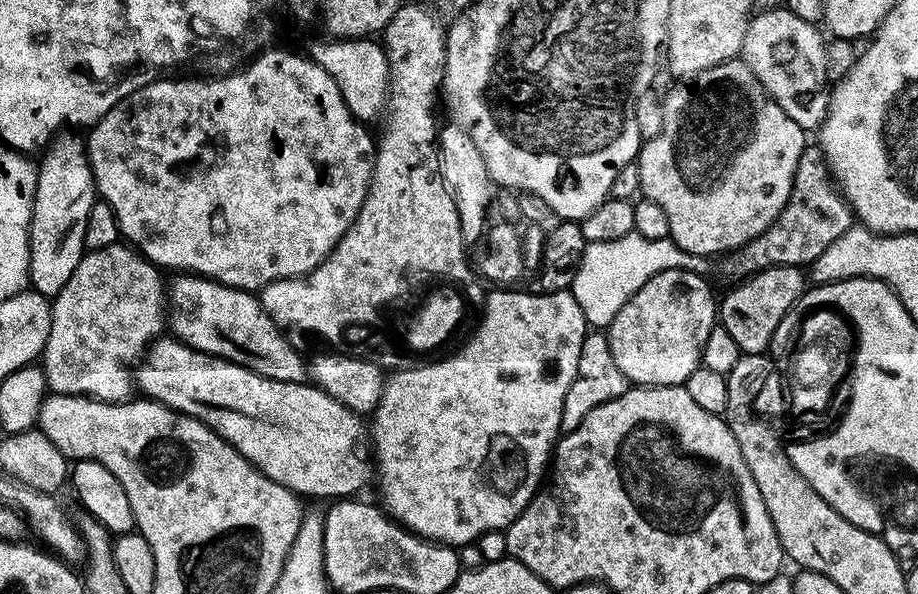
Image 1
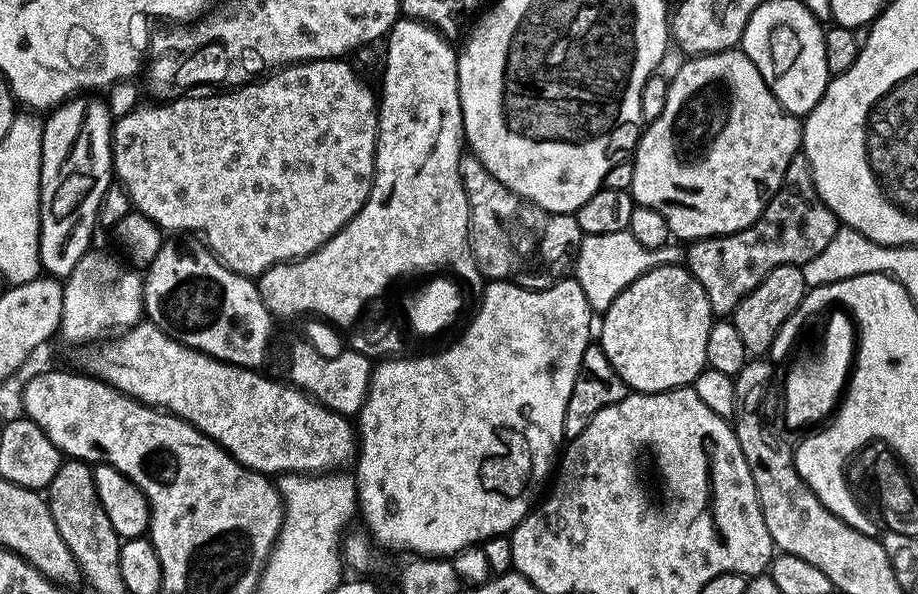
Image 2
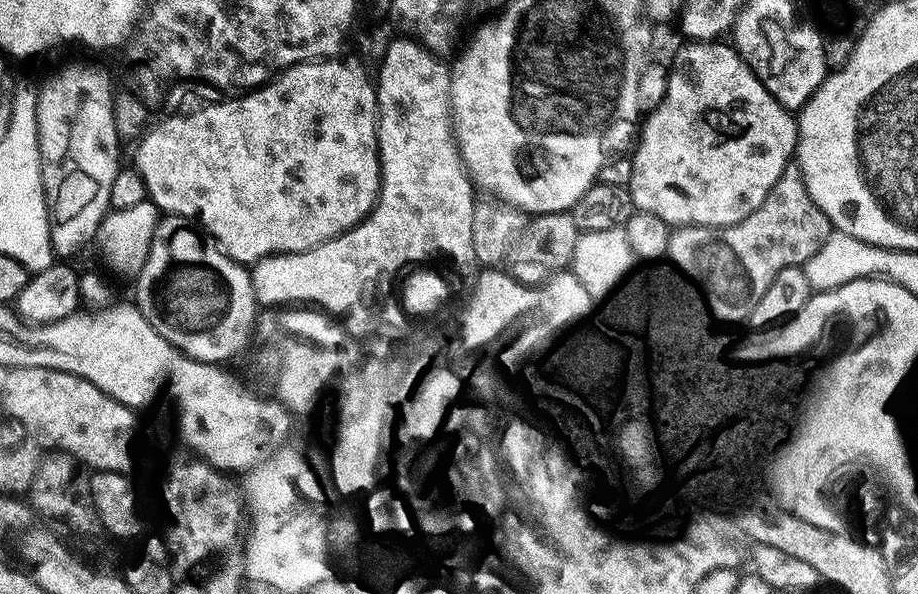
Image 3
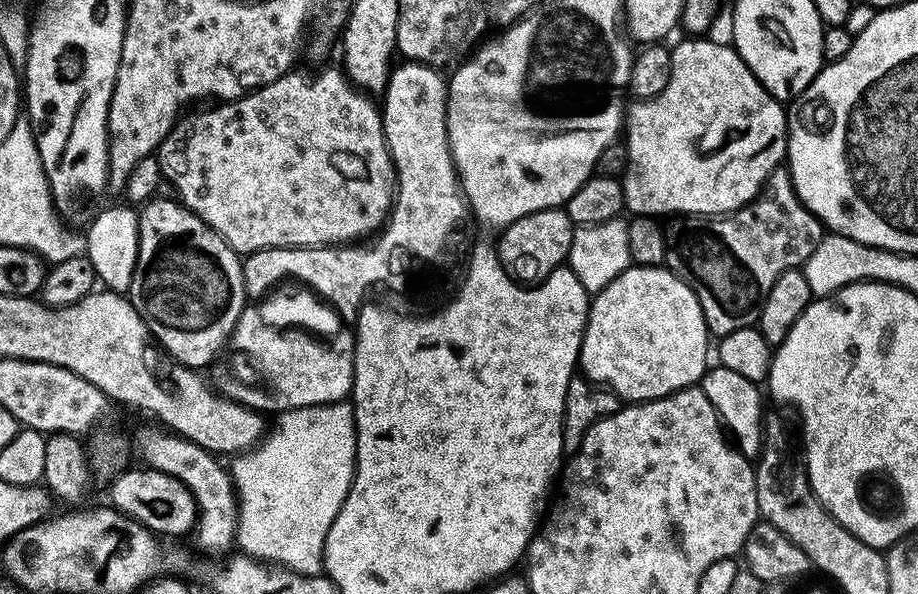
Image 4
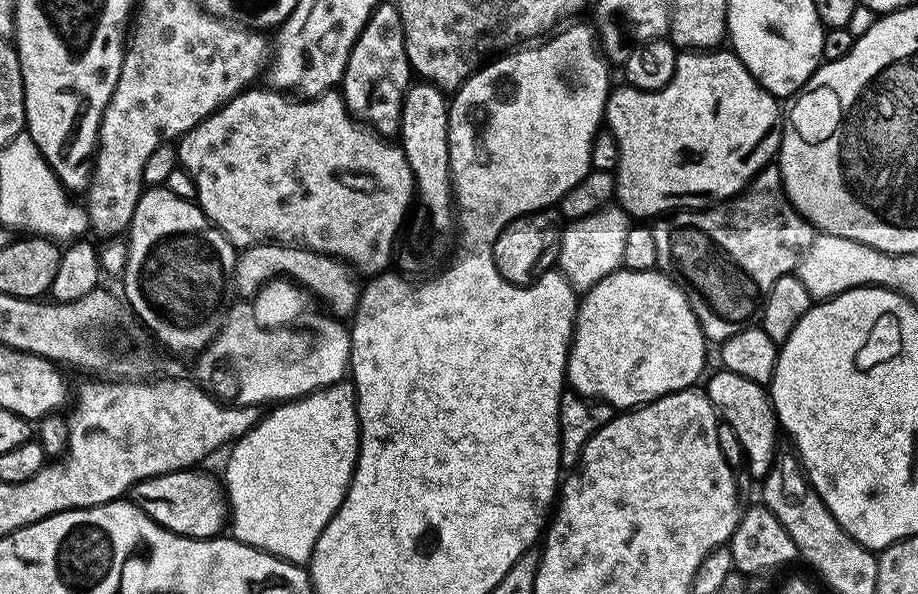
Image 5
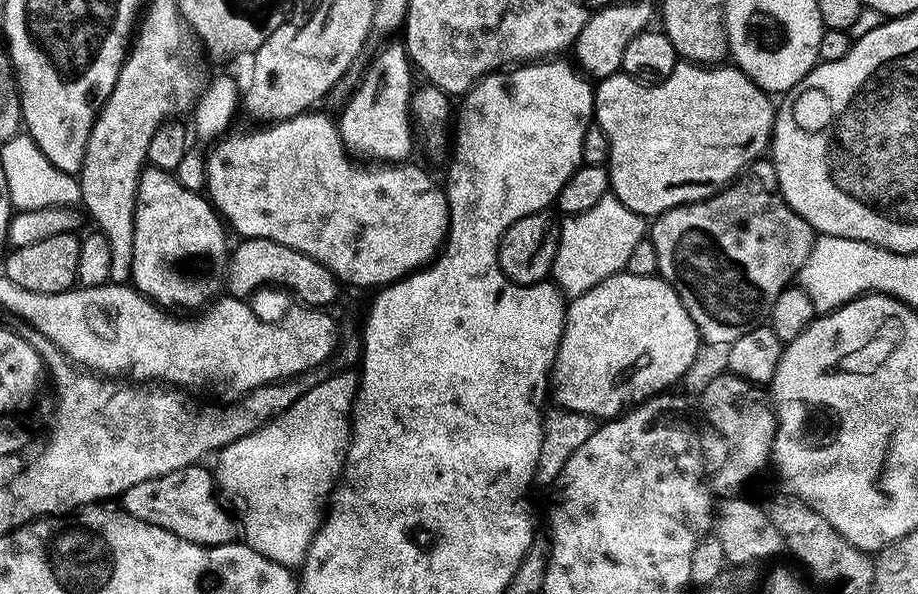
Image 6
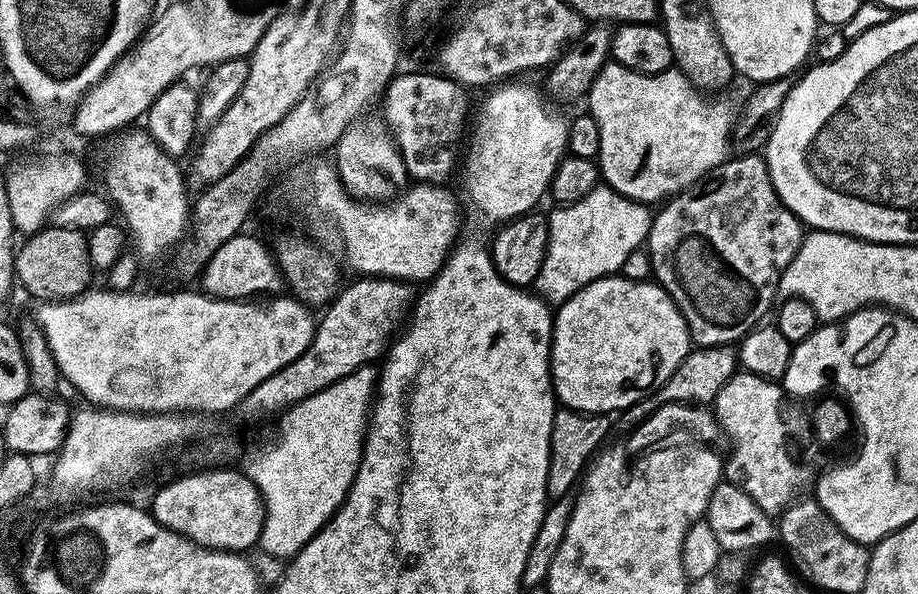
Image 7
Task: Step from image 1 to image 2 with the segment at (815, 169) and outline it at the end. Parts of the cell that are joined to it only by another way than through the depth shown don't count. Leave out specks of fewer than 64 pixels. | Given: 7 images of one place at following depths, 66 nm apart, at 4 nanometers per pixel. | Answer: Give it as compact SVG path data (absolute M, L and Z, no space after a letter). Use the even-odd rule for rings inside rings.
M801 154L794 158L784 179L784 187L768 204L763 220L759 220L752 228L747 228L746 231L733 236L695 241L687 249L686 264L702 286L702 290L706 290L708 300L712 303L713 313L717 317L728 318L748 295L742 294L728 276L736 272L728 270L728 262L724 260L724 244L824 244L830 246L830 242L834 242L834 238L840 233L841 227L840 221L832 213L830 206L826 206L826 202L818 194L810 162L807 156Z

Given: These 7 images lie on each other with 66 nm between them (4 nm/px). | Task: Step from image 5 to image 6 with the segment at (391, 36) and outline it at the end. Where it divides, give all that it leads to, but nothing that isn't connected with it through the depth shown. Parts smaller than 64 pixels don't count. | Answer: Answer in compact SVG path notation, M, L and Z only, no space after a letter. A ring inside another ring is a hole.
M400 42L382 49L376 61L369 66L368 73L363 73L359 87L343 105L344 113L338 116L340 136L353 157L384 166L395 166L413 159L412 76L414 65L408 59L408 49Z

